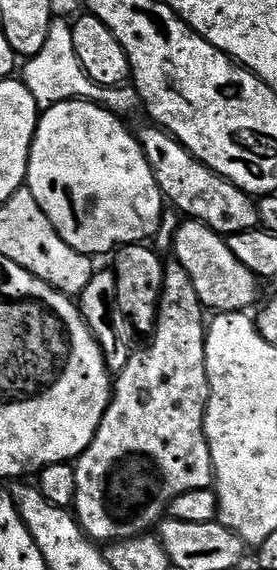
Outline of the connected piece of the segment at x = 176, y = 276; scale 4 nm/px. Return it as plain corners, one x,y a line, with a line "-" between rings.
175,259
165,265
163,287
161,288
161,302
157,308
157,325
146,349
138,348
127,359
127,367
116,374
113,383
113,398
109,400
107,411
95,431
95,439
91,439
91,447
83,451
83,455
75,462
75,487
78,491
89,489
89,497
97,501
97,517
101,521
153,521
157,523
166,516
167,506
183,491
199,491
210,488
214,484
213,460
209,444
205,438
205,408
209,402
209,380
207,379
207,363
205,362
205,331
207,328
207,313
203,308
199,295
195,291
195,283
191,283
191,275
187,275
185,268

